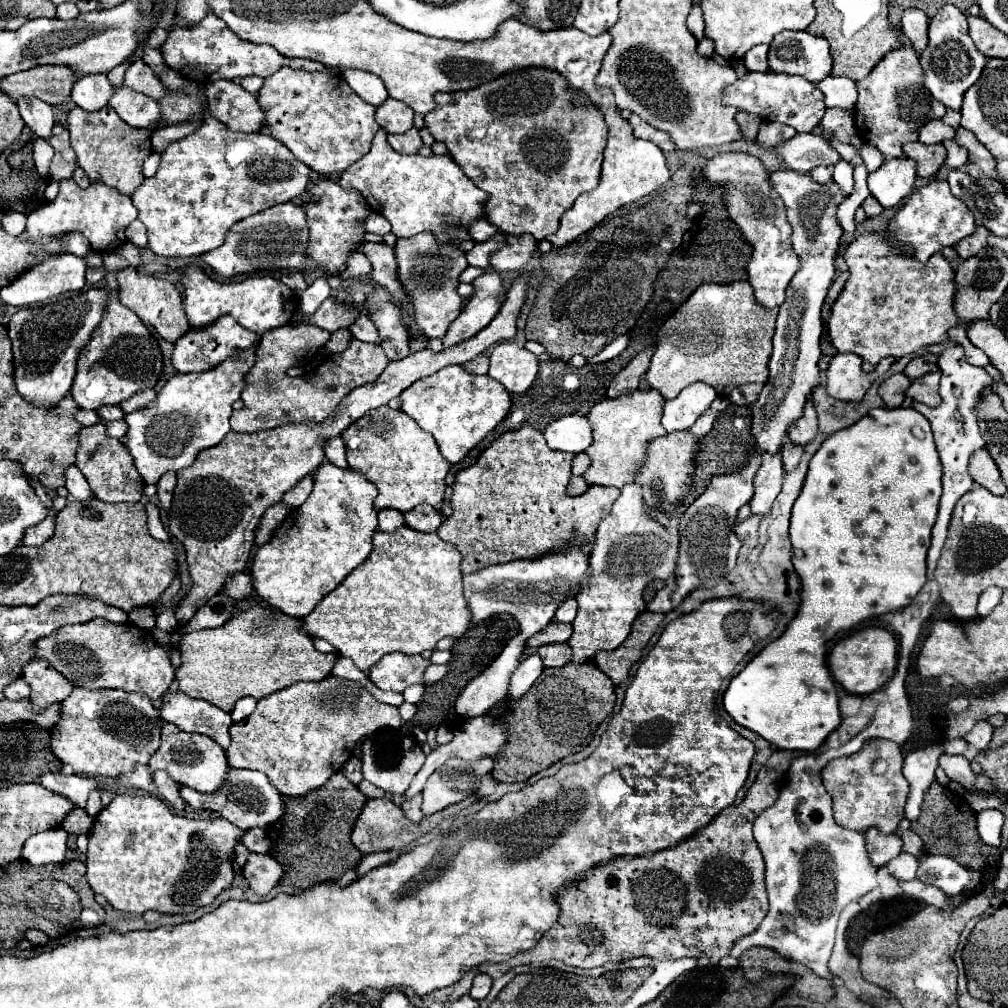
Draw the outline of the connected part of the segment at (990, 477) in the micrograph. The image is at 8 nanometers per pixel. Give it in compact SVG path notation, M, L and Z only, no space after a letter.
M978 449L970 457L968 471L978 485L990 489L994 495L1006 495L1006 485L1000 477L1000 471L998 471L994 459L990 457L990 453L986 449Z

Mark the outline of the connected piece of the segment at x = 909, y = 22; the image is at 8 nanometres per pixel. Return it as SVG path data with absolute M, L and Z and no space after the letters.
M906 9L900 23L902 33L910 39L916 53L922 53L928 43L928 17L920 9Z

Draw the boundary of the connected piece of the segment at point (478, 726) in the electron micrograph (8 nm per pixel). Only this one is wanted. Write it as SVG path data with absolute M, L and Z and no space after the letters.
M472 717L468 719L456 733L454 733L454 739L446 745L438 745L428 757L426 757L426 763L422 765L422 769L416 773L416 777L412 779L410 783L410 789L404 793L404 797L414 797L416 793L422 793L428 777L440 767L444 765L444 761L448 757L462 757L466 761L474 761L474 759L480 759L480 757L494 757L496 753L500 753L500 747L504 747L506 743L506 727L498 721L498 719L490 719L490 717Z

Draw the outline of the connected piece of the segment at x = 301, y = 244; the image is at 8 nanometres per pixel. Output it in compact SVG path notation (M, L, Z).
M292 201L268 207L244 221L238 221L230 231L222 247L212 253L204 253L202 259L220 277L232 277L238 273L270 271L270 269L302 269L306 263L308 227L304 209Z

